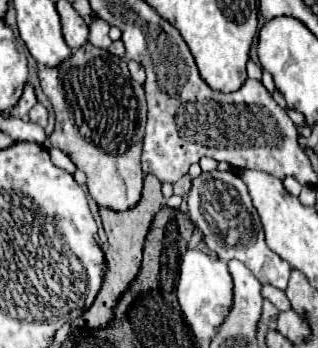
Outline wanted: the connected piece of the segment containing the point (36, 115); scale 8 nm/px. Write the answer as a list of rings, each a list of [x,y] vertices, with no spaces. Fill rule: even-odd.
[[[35,104],[31,110],[29,110],[29,118],[31,118],[31,122],[35,122],[35,124],[39,124],[39,126],[47,126],[47,110],[45,110],[45,106],[43,104]]]

